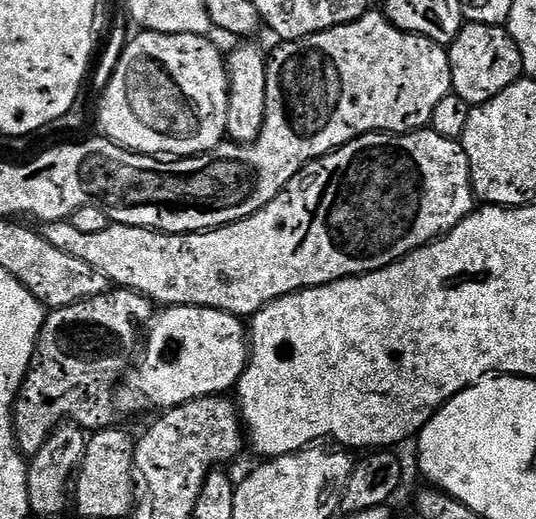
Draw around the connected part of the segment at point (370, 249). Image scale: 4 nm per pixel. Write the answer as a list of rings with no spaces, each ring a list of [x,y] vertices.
[[[425,127],[415,129],[412,133],[362,135],[346,143],[341,149],[336,149],[326,154],[325,157],[319,157],[316,161],[311,161],[309,165],[302,166],[300,173],[294,175],[294,179],[290,179],[287,187],[273,201],[266,203],[266,207],[262,207],[254,215],[243,217],[241,221],[224,225],[220,229],[205,229],[202,233],[161,233],[155,229],[110,223],[106,231],[78,231],[78,227],[74,227],[71,220],[66,220],[47,222],[43,226],[42,236],[51,245],[58,247],[58,251],[66,251],[66,255],[74,255],[74,259],[82,259],[82,263],[94,267],[94,271],[98,271],[98,275],[102,275],[113,286],[141,293],[157,306],[201,305],[204,309],[221,309],[232,313],[235,317],[248,319],[265,309],[271,301],[285,297],[288,293],[298,293],[301,289],[313,289],[315,285],[331,285],[334,281],[343,281],[345,277],[360,277],[364,273],[373,273],[382,267],[392,265],[401,257],[413,253],[415,249],[428,245],[452,230],[461,219],[473,212],[472,201],[474,202],[472,180],[463,144],[459,140],[438,135],[431,127]]]

